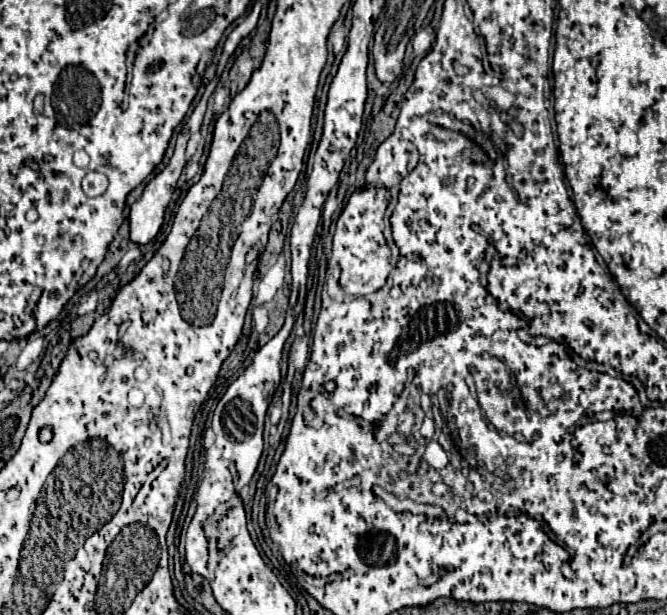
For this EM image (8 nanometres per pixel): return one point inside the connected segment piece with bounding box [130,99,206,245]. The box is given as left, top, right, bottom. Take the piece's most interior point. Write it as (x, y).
(147, 215)

